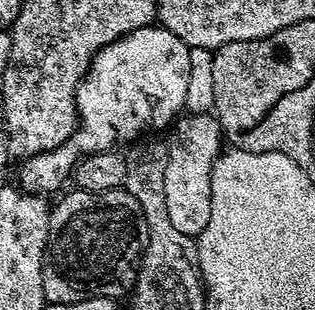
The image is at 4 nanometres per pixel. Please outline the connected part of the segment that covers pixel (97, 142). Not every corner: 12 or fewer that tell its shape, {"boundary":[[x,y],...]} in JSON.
{"boundary":[[161,25],[106,44],[76,90],[78,126],[18,164],[55,191],[84,155],[170,128],[193,51]]}

